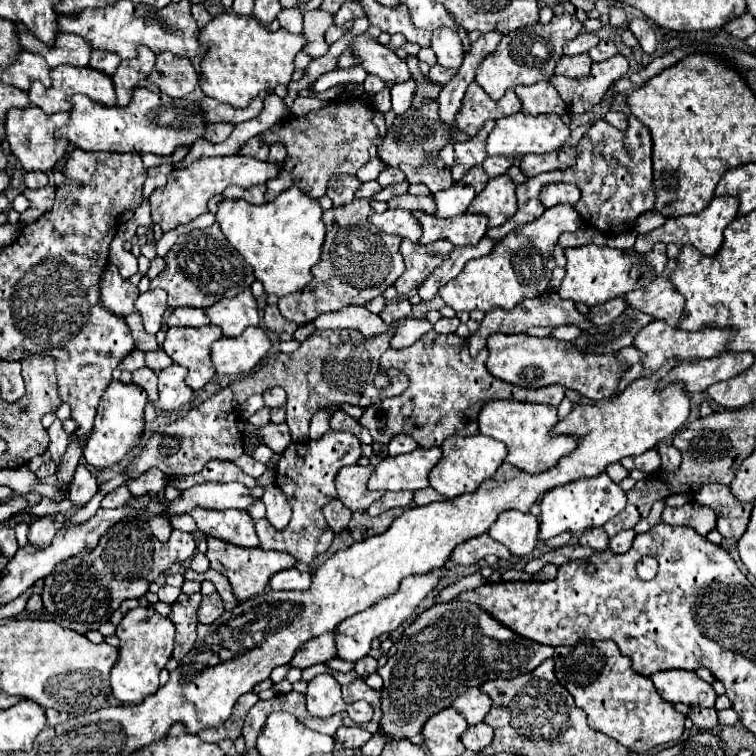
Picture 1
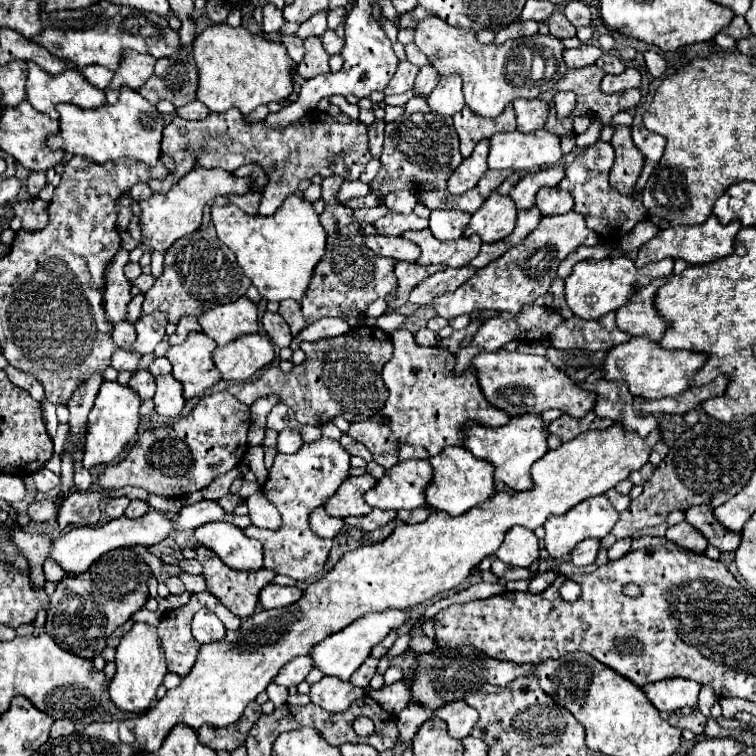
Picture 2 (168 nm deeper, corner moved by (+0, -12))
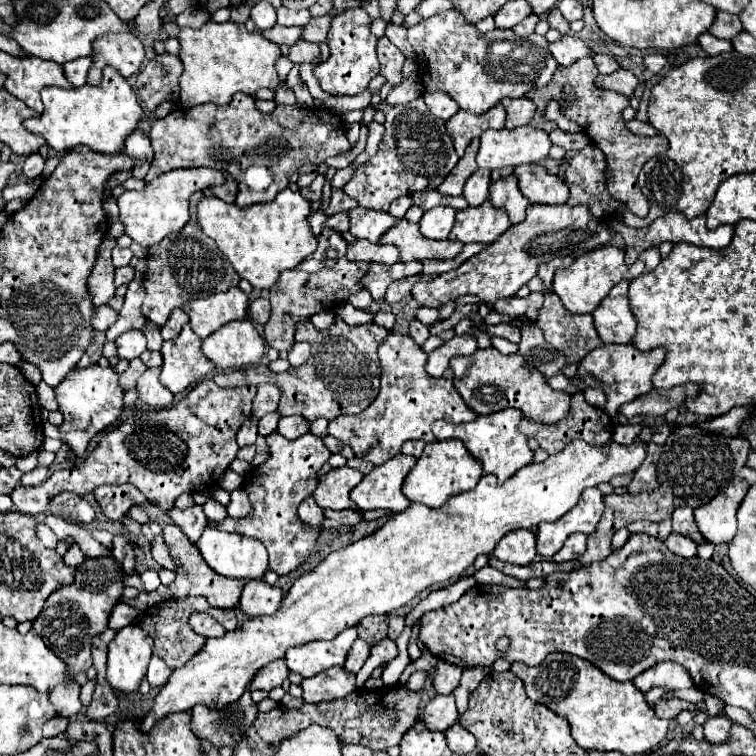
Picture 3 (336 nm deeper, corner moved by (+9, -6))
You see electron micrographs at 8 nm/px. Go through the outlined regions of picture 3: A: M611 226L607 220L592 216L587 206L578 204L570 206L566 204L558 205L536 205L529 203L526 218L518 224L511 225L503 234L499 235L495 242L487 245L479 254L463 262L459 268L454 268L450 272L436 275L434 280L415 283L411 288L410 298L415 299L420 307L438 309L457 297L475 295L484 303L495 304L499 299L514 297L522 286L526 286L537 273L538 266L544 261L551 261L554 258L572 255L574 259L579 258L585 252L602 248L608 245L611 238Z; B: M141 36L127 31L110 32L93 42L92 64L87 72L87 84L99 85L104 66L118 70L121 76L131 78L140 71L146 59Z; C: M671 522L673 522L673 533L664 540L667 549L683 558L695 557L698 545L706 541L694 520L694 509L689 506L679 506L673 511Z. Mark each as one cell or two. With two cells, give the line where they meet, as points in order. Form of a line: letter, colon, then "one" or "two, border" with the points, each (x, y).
A: one
B: one
C: two, border (673, 533), (676, 532), (690, 537), (697, 545)

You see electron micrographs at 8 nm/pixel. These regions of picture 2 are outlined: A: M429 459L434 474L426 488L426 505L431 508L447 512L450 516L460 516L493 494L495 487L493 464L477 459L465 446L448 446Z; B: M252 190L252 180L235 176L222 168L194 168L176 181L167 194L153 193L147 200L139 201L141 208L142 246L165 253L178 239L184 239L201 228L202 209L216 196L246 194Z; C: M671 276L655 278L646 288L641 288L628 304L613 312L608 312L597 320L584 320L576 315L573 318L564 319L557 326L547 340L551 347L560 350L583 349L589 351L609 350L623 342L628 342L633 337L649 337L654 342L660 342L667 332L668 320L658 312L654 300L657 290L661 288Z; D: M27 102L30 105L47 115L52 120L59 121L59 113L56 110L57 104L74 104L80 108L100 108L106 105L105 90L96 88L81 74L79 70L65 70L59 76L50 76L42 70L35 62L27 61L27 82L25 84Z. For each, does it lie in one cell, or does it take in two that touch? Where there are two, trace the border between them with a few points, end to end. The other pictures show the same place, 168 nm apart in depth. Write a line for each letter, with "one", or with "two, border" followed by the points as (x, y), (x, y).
A: one
B: one
C: two, border (615, 311), (615, 323), (633, 336)
D: one

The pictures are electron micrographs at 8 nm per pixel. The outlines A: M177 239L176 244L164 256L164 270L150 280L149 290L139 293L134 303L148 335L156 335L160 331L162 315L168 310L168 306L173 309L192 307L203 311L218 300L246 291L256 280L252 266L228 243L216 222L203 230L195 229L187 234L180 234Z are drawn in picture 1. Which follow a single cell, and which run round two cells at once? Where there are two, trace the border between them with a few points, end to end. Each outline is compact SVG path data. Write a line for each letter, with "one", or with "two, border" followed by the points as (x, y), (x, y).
A: two, border (149, 289), (157, 286), (160, 287), (166, 293), (166, 300), (169, 305)

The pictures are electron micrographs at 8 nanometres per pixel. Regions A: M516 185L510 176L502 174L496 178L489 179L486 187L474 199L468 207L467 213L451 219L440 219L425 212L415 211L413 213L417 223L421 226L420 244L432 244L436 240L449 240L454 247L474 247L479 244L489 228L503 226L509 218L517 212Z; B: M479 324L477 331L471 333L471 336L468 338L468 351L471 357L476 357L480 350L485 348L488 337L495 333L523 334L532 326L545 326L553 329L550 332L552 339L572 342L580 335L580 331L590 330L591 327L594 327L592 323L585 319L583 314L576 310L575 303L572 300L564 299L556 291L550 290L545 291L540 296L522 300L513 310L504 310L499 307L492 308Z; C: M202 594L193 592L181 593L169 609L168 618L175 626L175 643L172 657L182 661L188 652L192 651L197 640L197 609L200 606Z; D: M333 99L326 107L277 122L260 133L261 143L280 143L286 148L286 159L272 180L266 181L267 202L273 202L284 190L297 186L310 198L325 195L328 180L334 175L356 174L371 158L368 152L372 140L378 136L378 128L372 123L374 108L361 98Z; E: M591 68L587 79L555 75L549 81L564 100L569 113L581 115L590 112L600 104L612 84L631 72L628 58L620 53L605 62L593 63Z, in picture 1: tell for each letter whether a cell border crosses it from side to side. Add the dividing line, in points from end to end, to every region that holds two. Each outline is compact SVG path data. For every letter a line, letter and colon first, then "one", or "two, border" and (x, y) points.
A: two, border (467, 213), (482, 214), (487, 219), (489, 226)
B: two, border (553, 329), (557, 325), (572, 324), (581, 330)
C: one
D: one
E: one

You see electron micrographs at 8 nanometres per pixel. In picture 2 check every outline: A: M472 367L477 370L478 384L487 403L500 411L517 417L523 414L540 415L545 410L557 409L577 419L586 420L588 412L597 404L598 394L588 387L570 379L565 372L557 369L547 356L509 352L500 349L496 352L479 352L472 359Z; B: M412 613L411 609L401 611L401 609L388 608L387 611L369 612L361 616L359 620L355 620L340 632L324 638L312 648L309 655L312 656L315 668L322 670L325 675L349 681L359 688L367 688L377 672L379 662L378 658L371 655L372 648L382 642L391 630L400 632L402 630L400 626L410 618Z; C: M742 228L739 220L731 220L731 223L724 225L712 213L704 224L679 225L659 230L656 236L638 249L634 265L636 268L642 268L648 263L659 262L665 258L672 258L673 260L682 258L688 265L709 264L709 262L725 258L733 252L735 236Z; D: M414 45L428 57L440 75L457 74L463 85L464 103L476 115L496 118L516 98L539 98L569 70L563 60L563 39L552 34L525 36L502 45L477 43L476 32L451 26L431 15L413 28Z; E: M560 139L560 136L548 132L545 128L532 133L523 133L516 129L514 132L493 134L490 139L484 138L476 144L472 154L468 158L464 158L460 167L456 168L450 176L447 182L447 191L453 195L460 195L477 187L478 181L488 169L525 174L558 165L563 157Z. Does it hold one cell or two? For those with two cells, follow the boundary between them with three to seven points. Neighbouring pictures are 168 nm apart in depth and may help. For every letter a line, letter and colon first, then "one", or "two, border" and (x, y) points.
A: one
B: two, border (371, 655), (349, 676), (349, 680)
C: one
D: one
E: two, border (490, 139), (486, 156), (488, 168)

